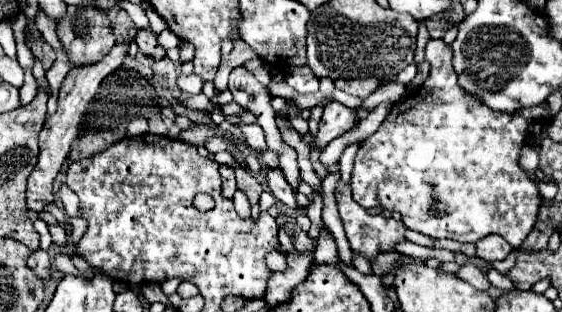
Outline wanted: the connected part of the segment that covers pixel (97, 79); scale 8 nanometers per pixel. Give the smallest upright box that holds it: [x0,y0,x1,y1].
[27,41,129,211]

